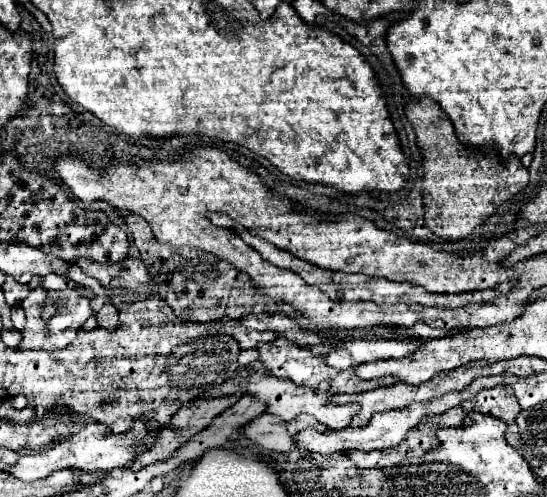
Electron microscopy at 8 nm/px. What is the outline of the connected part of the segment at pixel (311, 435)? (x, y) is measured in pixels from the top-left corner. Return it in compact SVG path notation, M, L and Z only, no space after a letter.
M412 405L408 409L400 409L400 411L384 411L384 413L376 413L372 415L370 423L364 427L346 427L342 431L332 431L332 433L318 433L316 429L308 427L304 431L300 431L298 435L298 443L300 449L306 451L318 451L318 453L332 453L332 451L344 451L344 449L360 449L360 451L370 451L370 449L394 449L398 447L404 439L406 433L416 429L424 417L424 405Z

